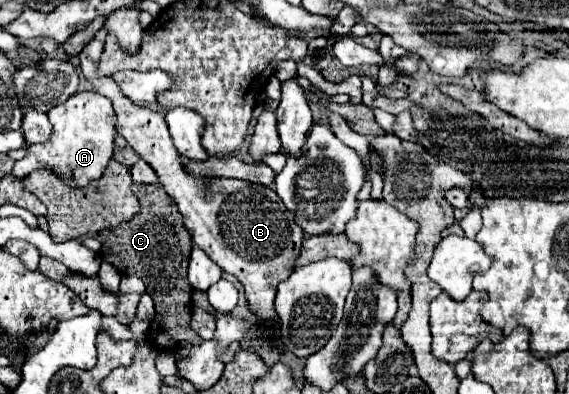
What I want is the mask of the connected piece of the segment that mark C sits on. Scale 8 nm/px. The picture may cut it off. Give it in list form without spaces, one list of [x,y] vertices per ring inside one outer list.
[[[134,184],[132,186],[136,198],[140,200],[140,212],[130,220],[120,224],[118,228],[102,230],[98,240],[102,242],[100,258],[118,268],[120,274],[134,274],[144,280],[148,294],[156,306],[156,318],[160,326],[150,326],[146,340],[156,350],[176,350],[182,340],[190,340],[192,344],[200,344],[202,338],[190,328],[192,314],[192,292],[186,278],[188,258],[192,250],[192,236],[184,226],[184,218],[178,212],[174,200],[162,190],[162,186],[150,184]]]

